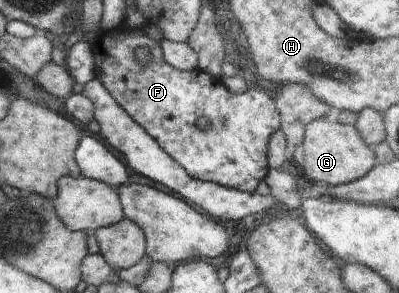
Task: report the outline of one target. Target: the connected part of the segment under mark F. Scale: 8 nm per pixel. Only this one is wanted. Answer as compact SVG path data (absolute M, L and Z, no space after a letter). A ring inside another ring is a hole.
M138 28L103 29L89 42L94 57L95 78L110 93L110 97L118 103L137 124L142 126L148 135L176 163L179 163L190 177L200 181L212 181L224 185L228 189L236 189L248 193L257 191L258 183L262 183L269 173L269 141L274 132L281 129L281 114L276 102L265 92L248 89L242 94L228 91L220 78L200 69L180 71L164 61L160 42ZM136 49L148 49L152 59L148 65L140 65L136 59ZM206 119L208 129L198 129L196 121Z

